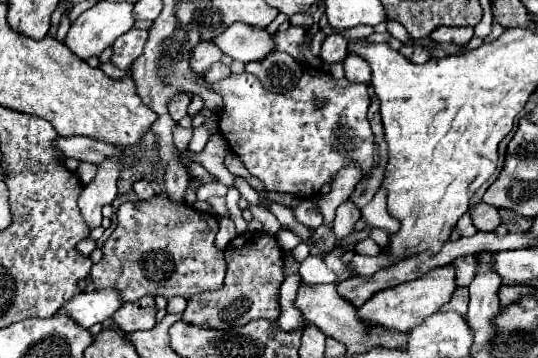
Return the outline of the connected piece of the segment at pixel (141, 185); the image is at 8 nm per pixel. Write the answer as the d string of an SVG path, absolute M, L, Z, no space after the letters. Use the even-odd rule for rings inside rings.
M139 179L133 183L133 191L139 199L151 199L153 197L153 189L149 185L149 179Z

